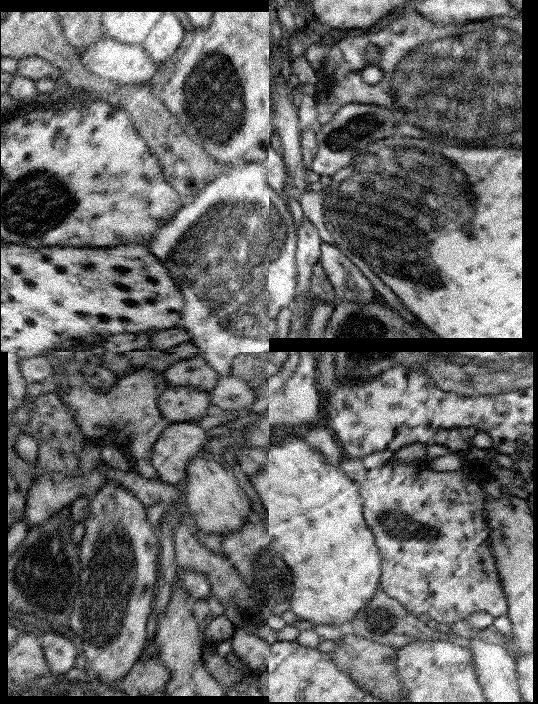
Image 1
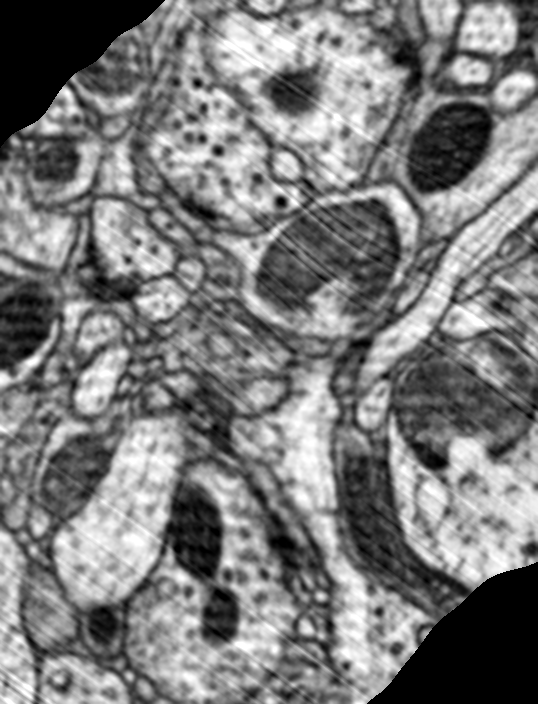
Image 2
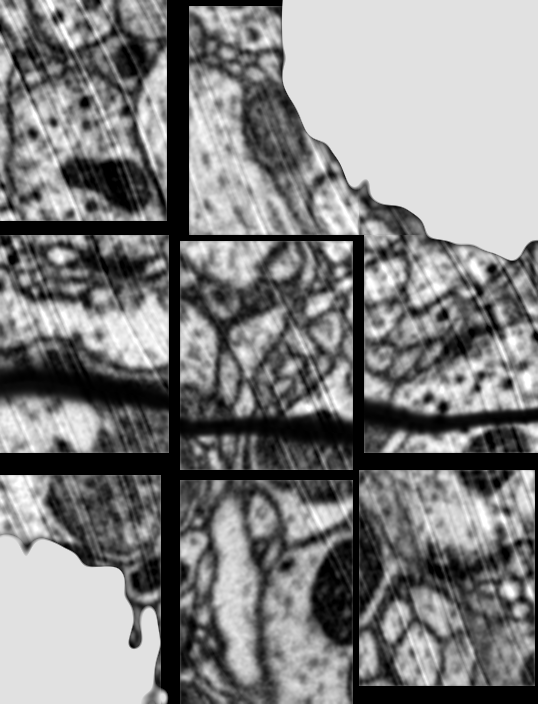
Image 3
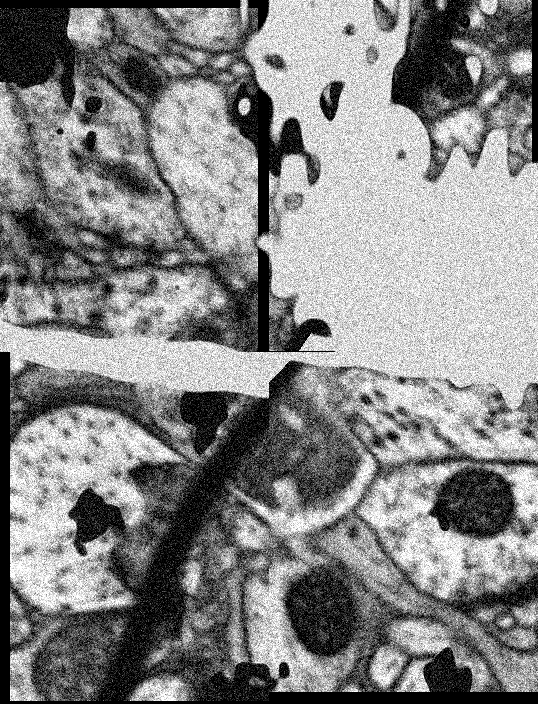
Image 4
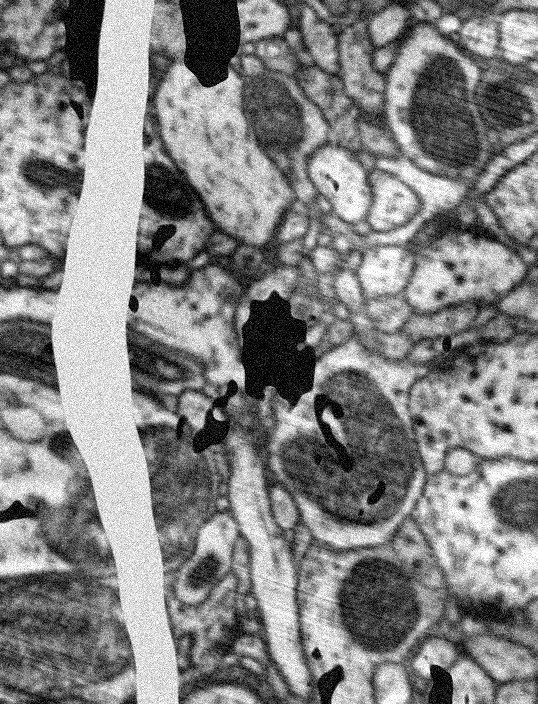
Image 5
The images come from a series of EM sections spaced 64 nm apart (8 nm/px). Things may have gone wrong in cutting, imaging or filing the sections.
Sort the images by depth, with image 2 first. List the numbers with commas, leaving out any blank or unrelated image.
2, 5, 3, 1, 4

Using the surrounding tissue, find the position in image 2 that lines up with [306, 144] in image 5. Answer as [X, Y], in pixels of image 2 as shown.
[81, 433]

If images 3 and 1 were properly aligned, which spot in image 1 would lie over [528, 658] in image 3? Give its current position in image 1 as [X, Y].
[5, 18]

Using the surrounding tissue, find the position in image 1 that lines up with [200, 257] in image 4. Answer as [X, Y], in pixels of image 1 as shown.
[354, 464]

